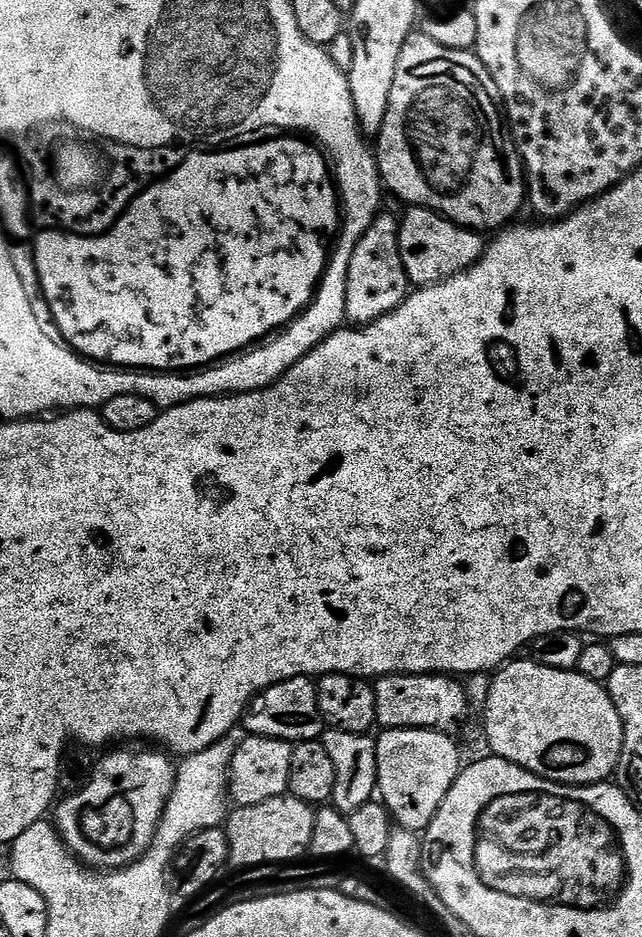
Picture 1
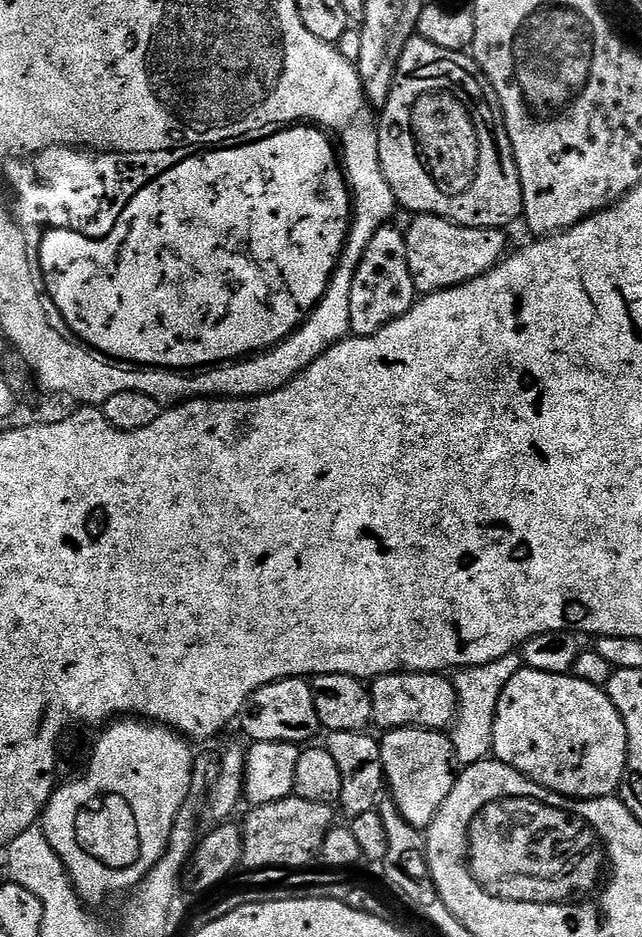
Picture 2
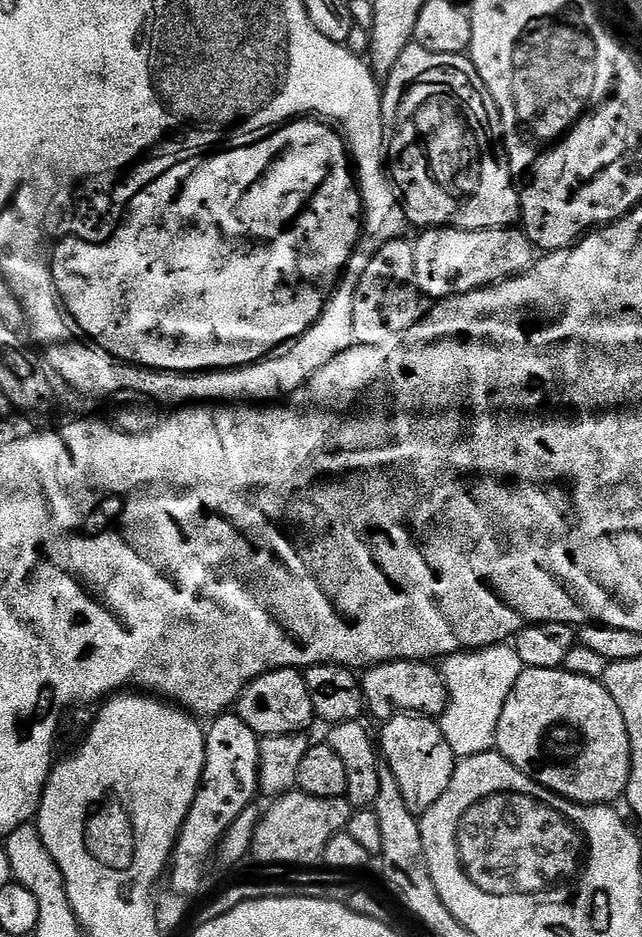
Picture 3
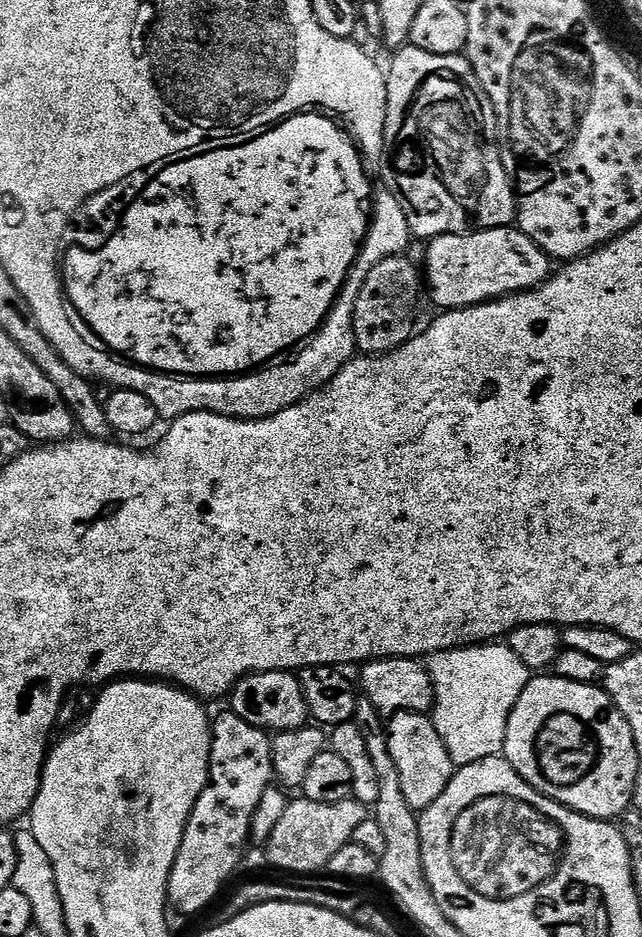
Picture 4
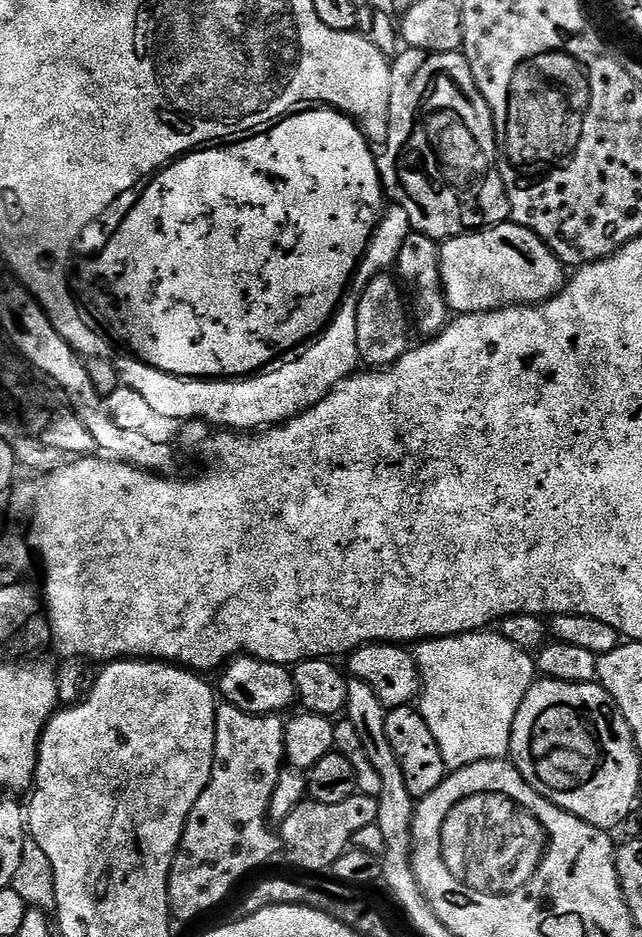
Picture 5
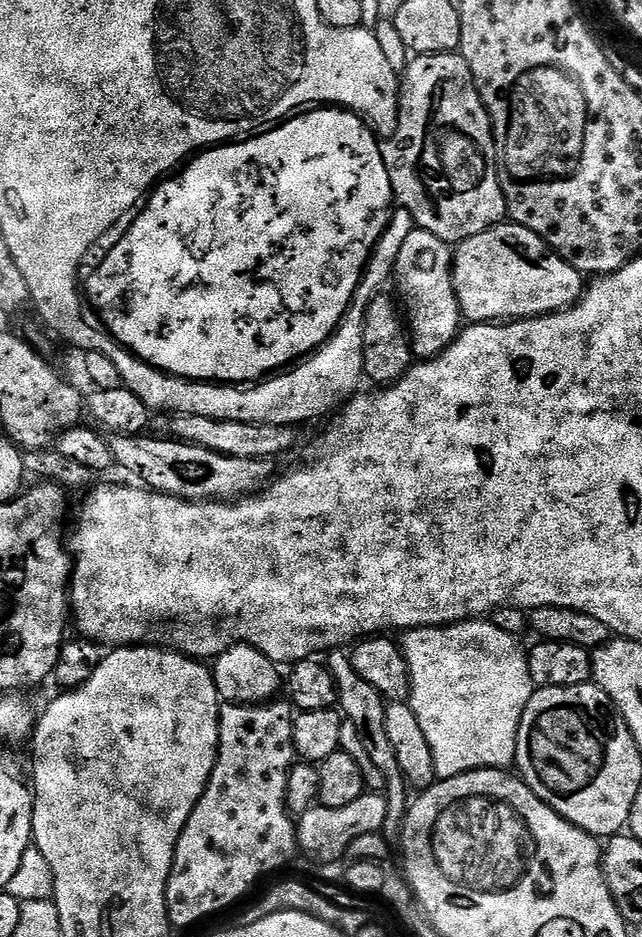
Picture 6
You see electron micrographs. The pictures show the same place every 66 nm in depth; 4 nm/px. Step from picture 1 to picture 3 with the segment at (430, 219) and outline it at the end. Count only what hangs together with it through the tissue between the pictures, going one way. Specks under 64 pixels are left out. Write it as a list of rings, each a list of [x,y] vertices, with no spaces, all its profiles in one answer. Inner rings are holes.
[[[516,226],[474,230],[473,232],[467,232],[465,228],[425,228],[419,235],[420,237],[412,244],[416,285],[421,297],[428,299],[429,296],[429,301],[432,302],[449,300],[451,296],[461,296],[479,288],[486,288],[489,284],[501,284],[504,280],[522,275],[534,263],[532,243]]]

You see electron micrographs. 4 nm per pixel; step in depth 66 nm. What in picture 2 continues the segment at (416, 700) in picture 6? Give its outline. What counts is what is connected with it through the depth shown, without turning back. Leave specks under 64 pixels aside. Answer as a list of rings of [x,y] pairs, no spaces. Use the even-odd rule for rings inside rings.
[[[513,654],[498,658],[486,666],[461,668],[455,673],[456,718],[450,728],[450,739],[457,765],[477,764],[479,760],[487,760],[492,756],[498,698],[502,698],[502,690],[506,682],[510,682],[510,678],[518,674],[520,667],[522,667],[521,657]]]

